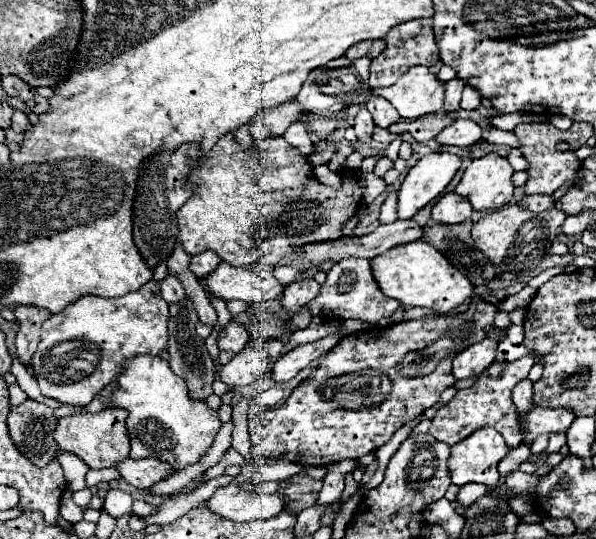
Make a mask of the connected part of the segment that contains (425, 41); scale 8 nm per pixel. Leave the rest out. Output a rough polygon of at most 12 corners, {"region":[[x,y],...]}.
{"region":[[430,18],[408,20],[384,38],[370,88],[392,86],[408,68],[438,62]]}

